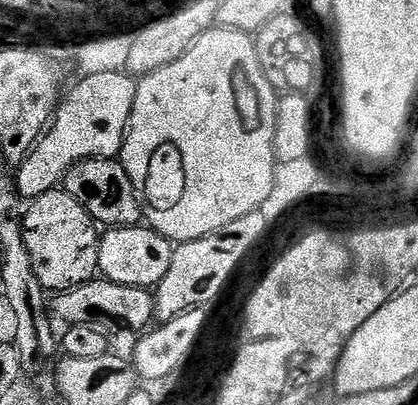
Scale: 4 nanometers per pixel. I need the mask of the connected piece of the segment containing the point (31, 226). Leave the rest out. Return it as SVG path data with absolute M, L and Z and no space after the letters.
M46 189L25 208L22 236L32 259L32 269L43 289L50 293L70 291L99 274L99 228L94 219L65 189Z

